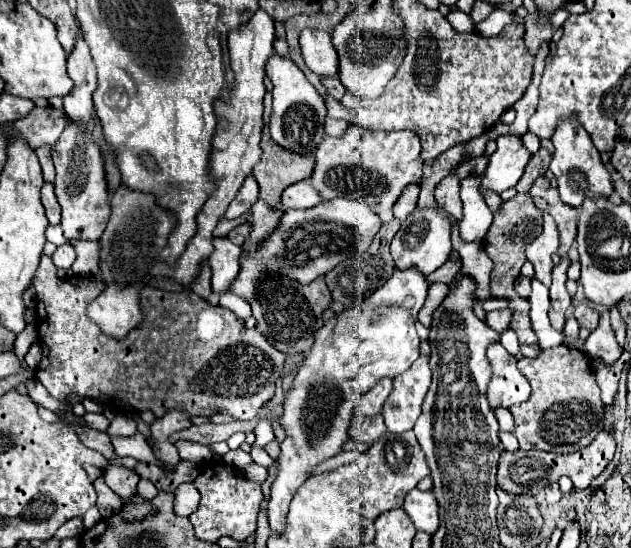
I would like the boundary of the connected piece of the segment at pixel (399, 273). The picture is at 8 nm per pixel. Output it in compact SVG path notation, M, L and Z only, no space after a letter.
M416 266L408 270L394 270L394 274L384 282L382 288L378 288L374 294L370 294L366 300L360 304L334 314L318 332L314 346L304 354L302 368L298 370L294 384L288 392L284 392L284 402L282 402L282 418L280 424L286 432L286 438L280 444L280 456L276 458L276 478L270 484L270 512L268 512L268 522L270 530L280 532L286 522L288 506L300 484L312 476L312 470L322 464L328 458L334 458L342 454L344 442L350 440L348 426L352 422L352 416L356 412L356 406L360 398L380 382L380 378L396 378L396 374L406 372L414 360L418 358L418 346L420 338L416 334L416 322L418 322L418 312L422 310L428 294L428 280L424 274L416 270Z

